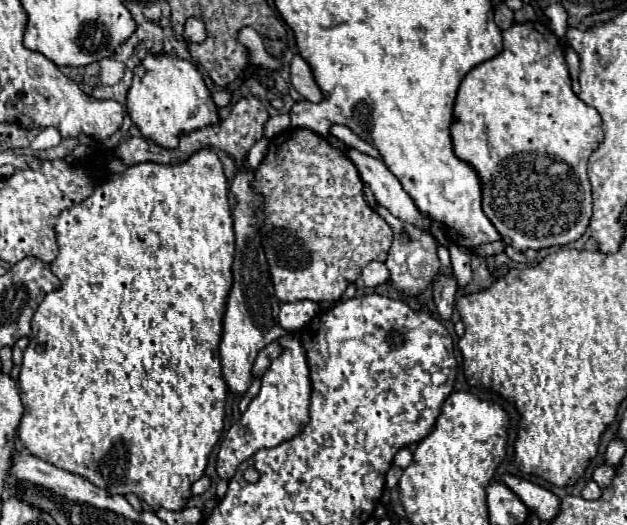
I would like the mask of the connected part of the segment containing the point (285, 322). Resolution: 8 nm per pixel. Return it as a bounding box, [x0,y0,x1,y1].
[278,300,320,332]

